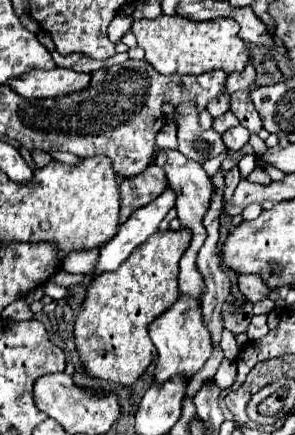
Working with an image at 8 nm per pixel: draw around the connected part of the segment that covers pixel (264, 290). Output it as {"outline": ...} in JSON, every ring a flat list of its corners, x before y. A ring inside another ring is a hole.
{"outline":[[240,275,238,289,244,293,246,299,250,299,250,303,262,301,270,295,270,289,262,283,262,279,258,275]]}

